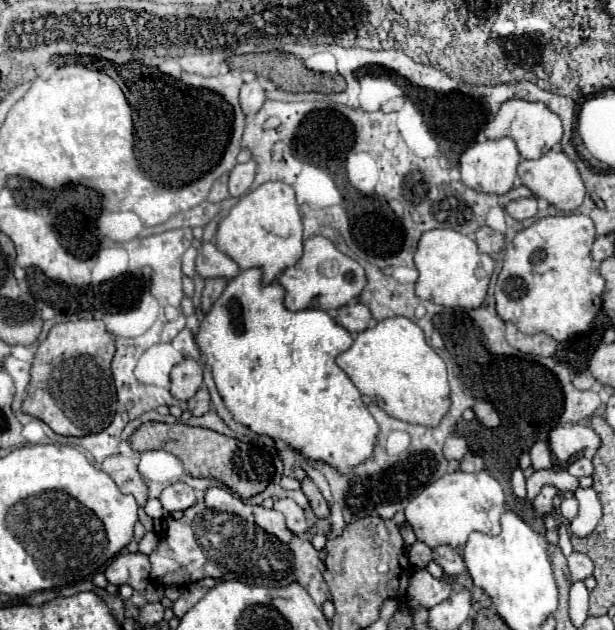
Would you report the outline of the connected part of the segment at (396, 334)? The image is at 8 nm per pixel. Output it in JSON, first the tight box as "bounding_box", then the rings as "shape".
{"bounding_box":[336,318,450,426],"shape":[[[384,318],[354,338],[354,344],[336,358],[356,388],[390,416],[436,426],[450,408],[450,386],[444,360],[426,344],[422,328],[408,318]]]}

